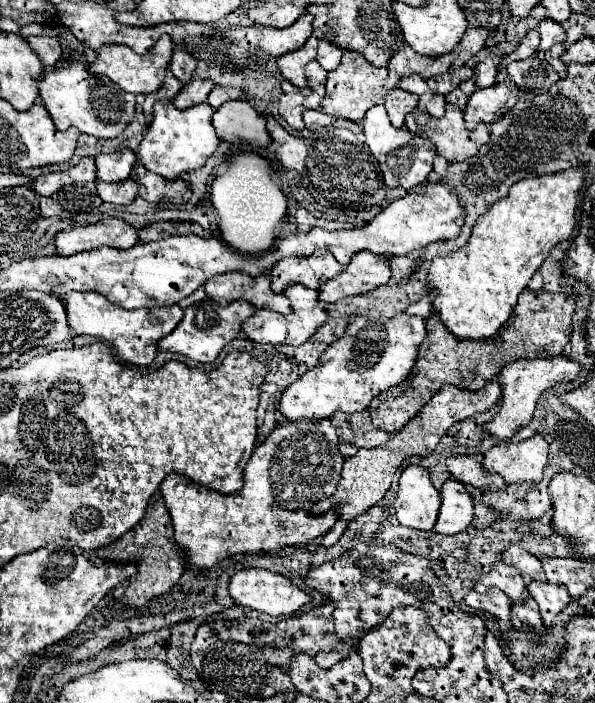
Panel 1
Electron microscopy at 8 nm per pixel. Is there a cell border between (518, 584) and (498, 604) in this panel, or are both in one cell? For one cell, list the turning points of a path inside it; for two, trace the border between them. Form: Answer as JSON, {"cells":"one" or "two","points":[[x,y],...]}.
{"cells":"two","points":[[474,589],[480,594],[486,594],[491,587],[496,587],[499,588],[499,591],[504,592],[506,596],[509,596],[510,600]]}

